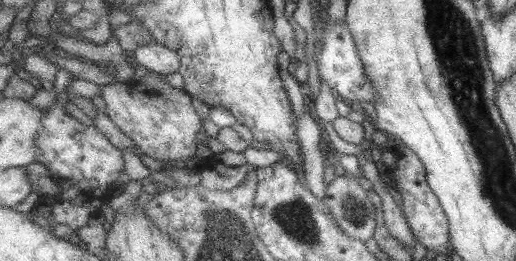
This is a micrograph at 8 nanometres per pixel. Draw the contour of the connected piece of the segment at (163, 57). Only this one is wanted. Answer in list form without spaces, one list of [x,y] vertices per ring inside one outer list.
[[[157,42],[139,46],[134,52],[132,64],[142,65],[160,75],[179,73],[182,57],[171,48]]]

